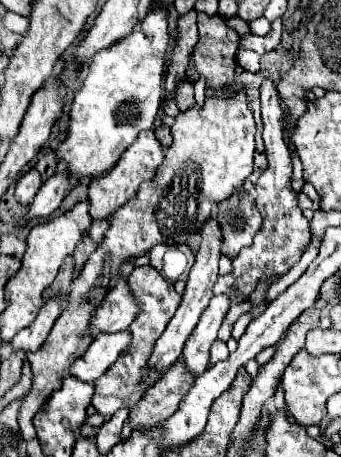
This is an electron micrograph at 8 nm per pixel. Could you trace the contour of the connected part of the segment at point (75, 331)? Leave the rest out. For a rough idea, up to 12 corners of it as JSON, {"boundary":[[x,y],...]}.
{"boundary":[[99,247],[73,281],[69,305],[47,341],[27,353],[33,387],[19,409],[25,441],[33,415],[85,353],[101,275]]}

